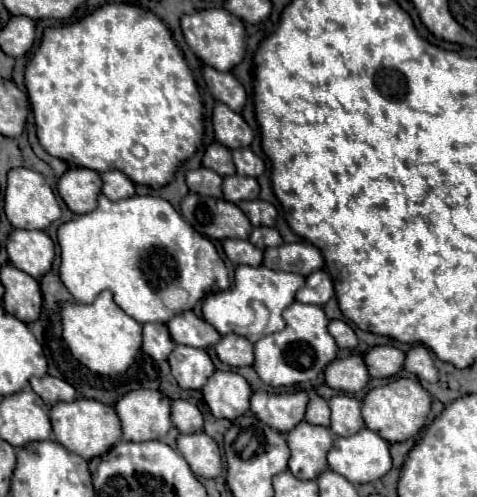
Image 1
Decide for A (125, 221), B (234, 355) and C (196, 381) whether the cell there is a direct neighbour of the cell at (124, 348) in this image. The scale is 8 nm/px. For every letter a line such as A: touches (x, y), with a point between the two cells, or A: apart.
A: touches (114, 302)
B: apart
C: apart

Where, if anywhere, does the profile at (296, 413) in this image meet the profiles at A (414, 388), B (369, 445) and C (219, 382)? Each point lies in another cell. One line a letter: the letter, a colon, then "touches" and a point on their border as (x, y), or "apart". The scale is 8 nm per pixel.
A: apart
B: apart
C: touches (249, 400)

